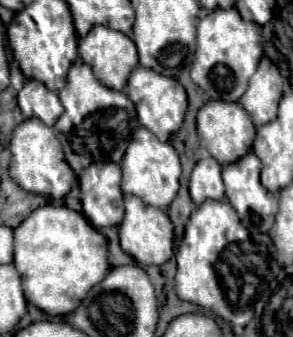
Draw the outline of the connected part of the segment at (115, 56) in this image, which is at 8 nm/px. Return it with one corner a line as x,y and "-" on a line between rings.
97,25
79,39
79,55
93,69
99,83
121,91
131,69
137,67
135,43
121,31

